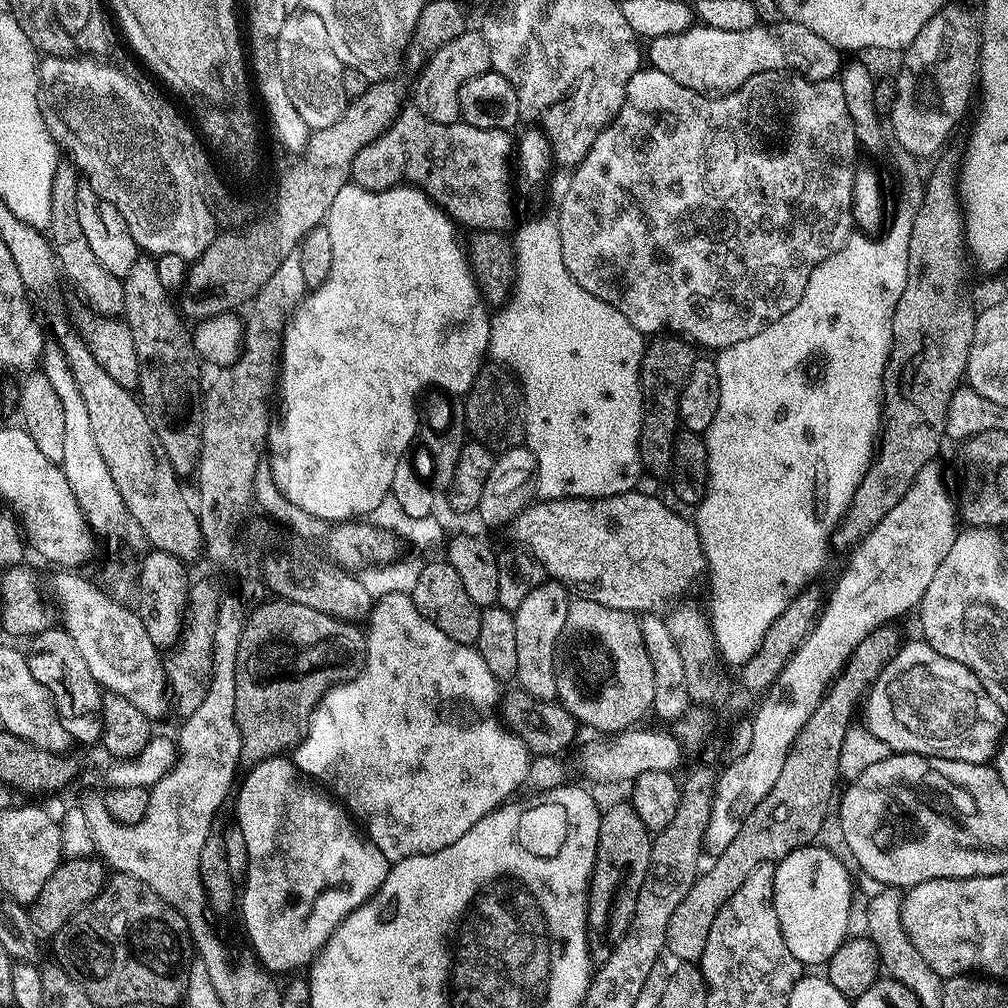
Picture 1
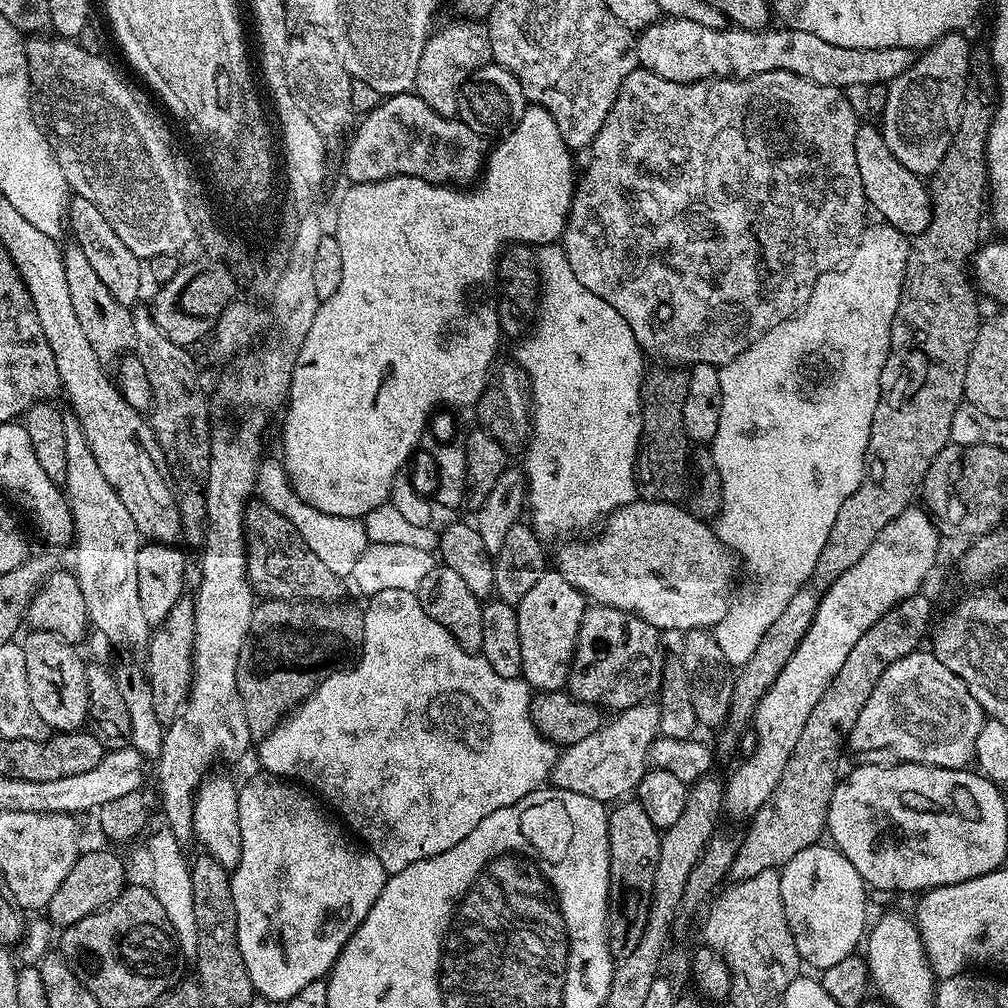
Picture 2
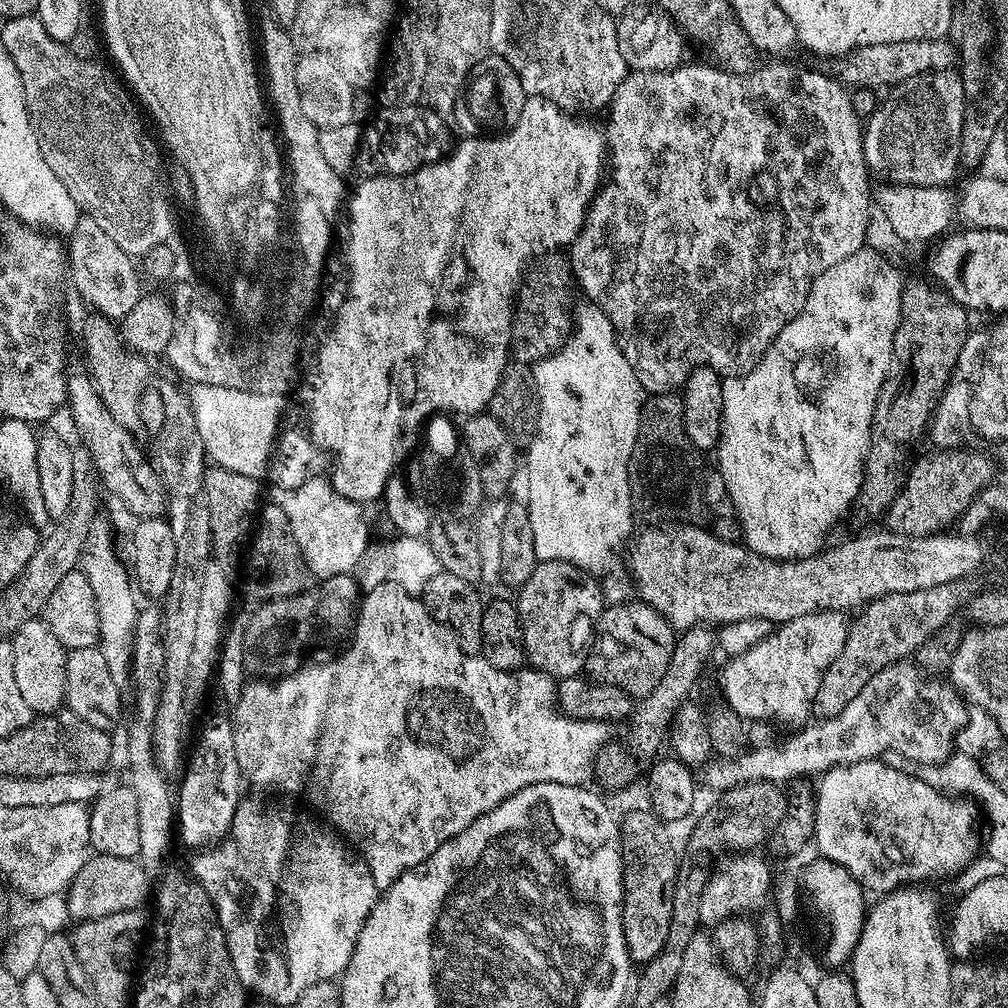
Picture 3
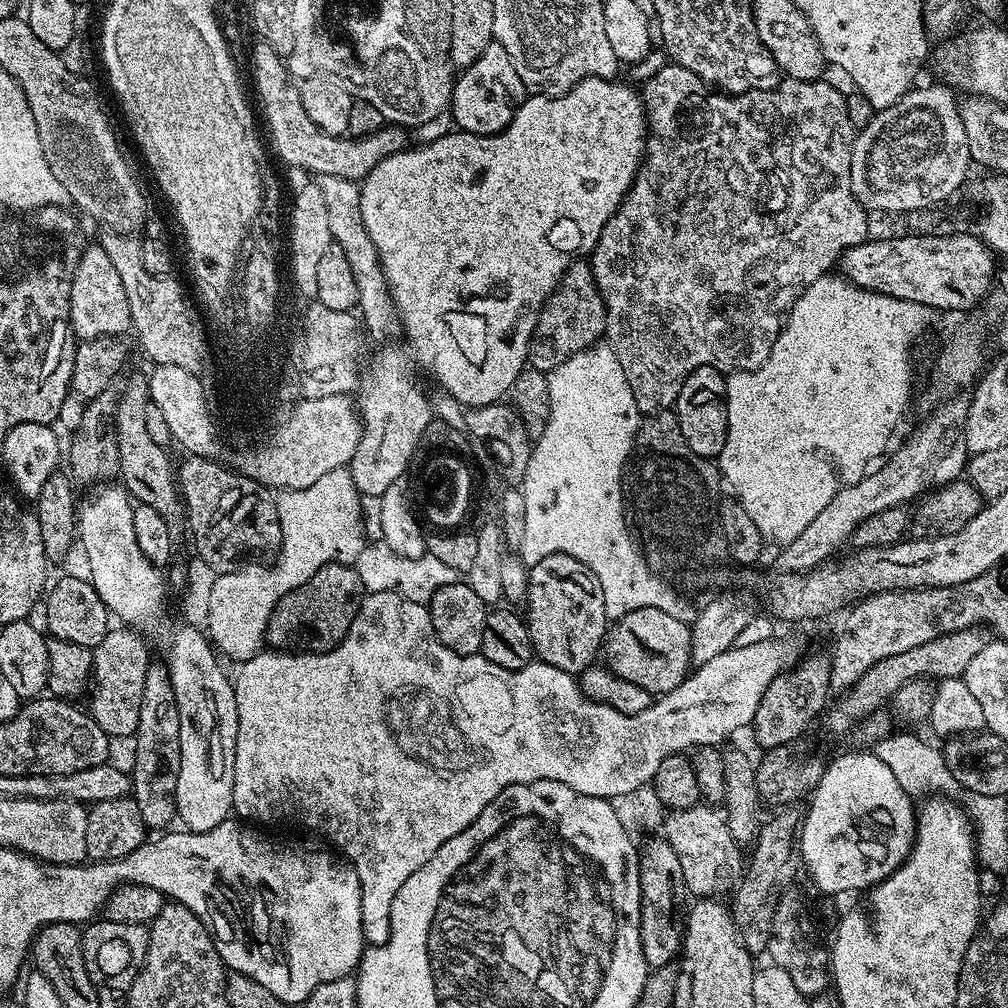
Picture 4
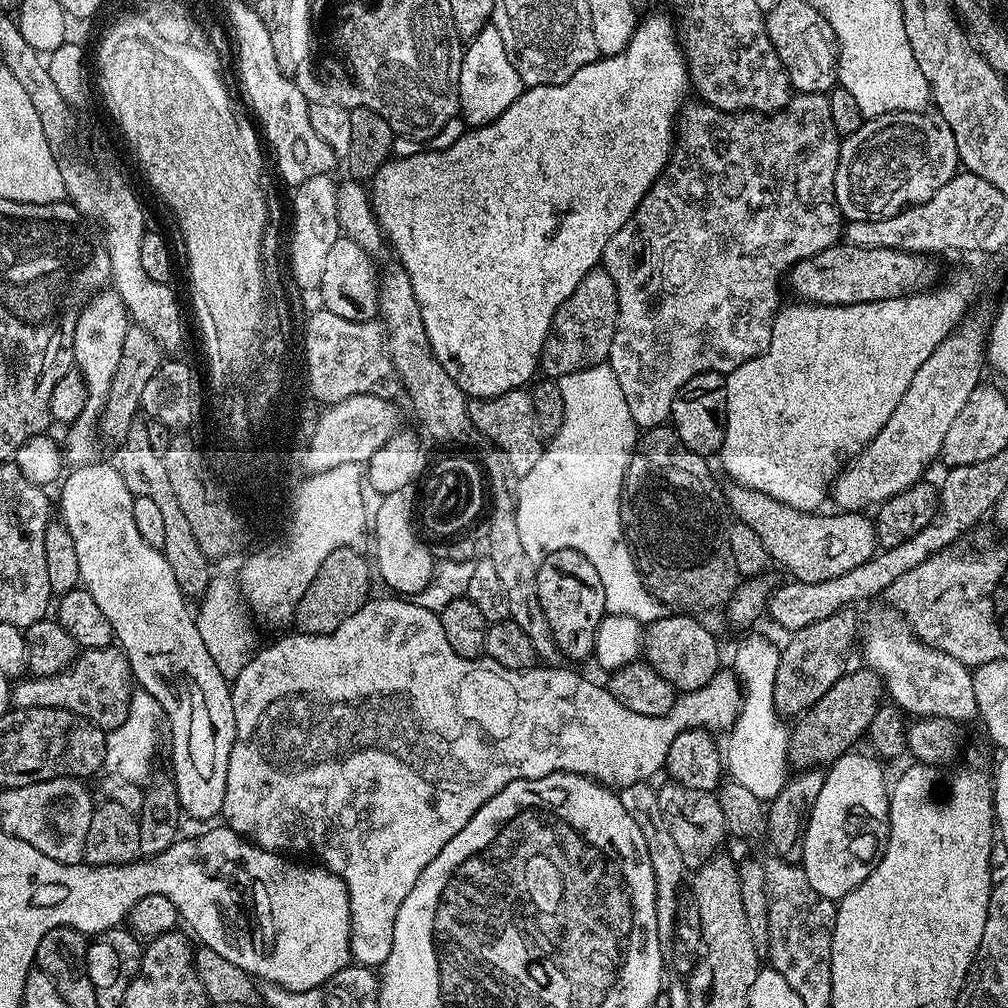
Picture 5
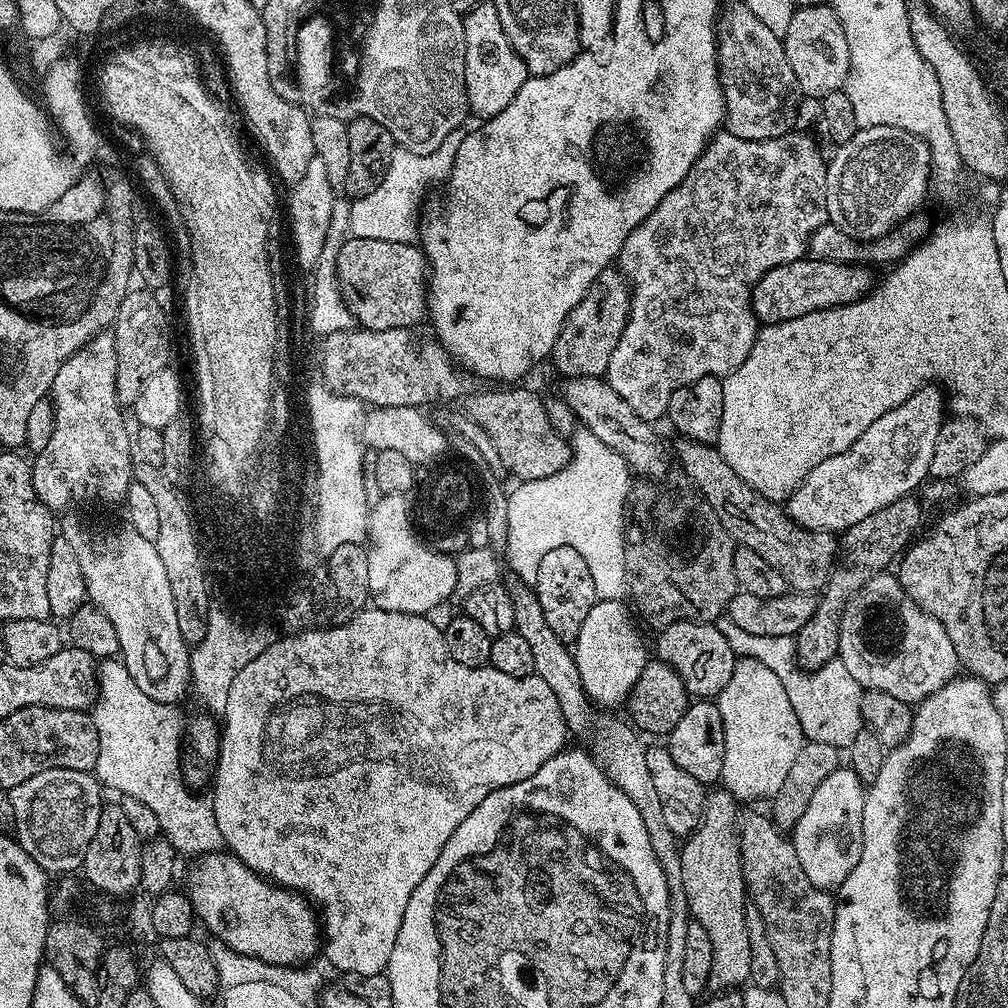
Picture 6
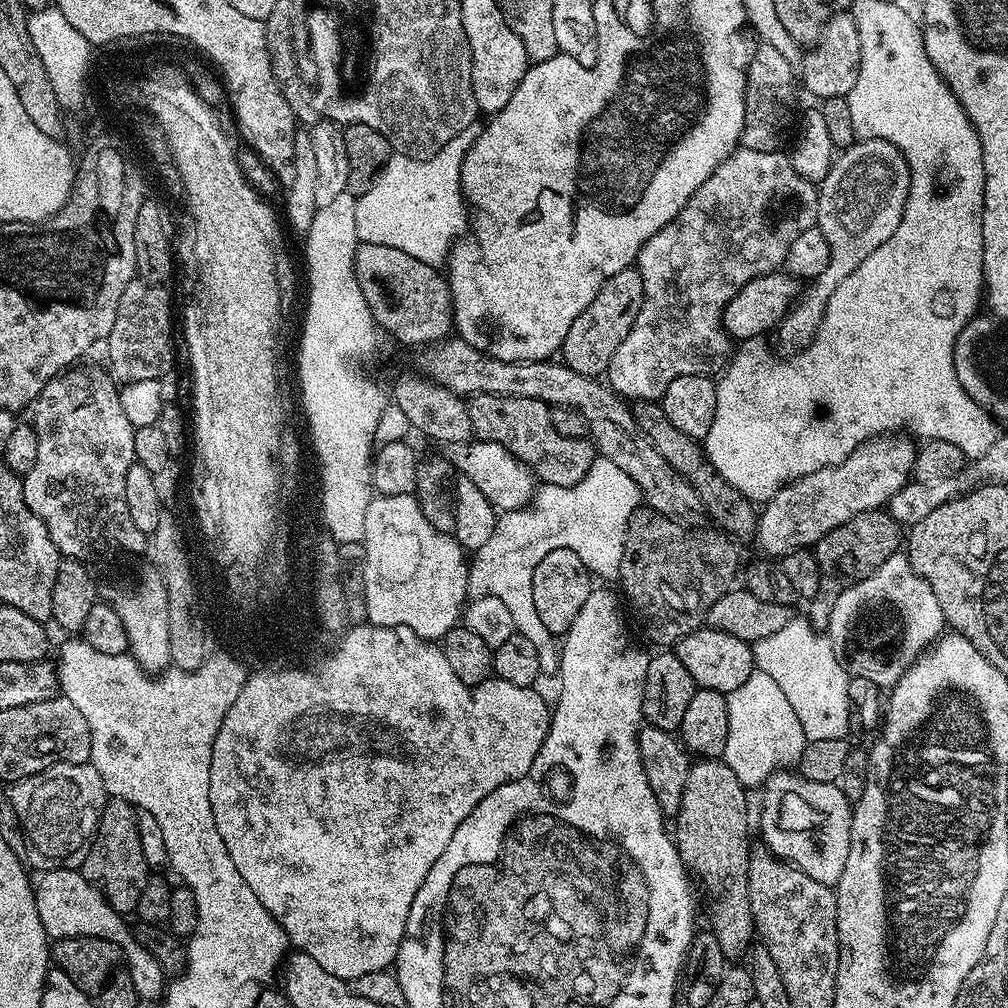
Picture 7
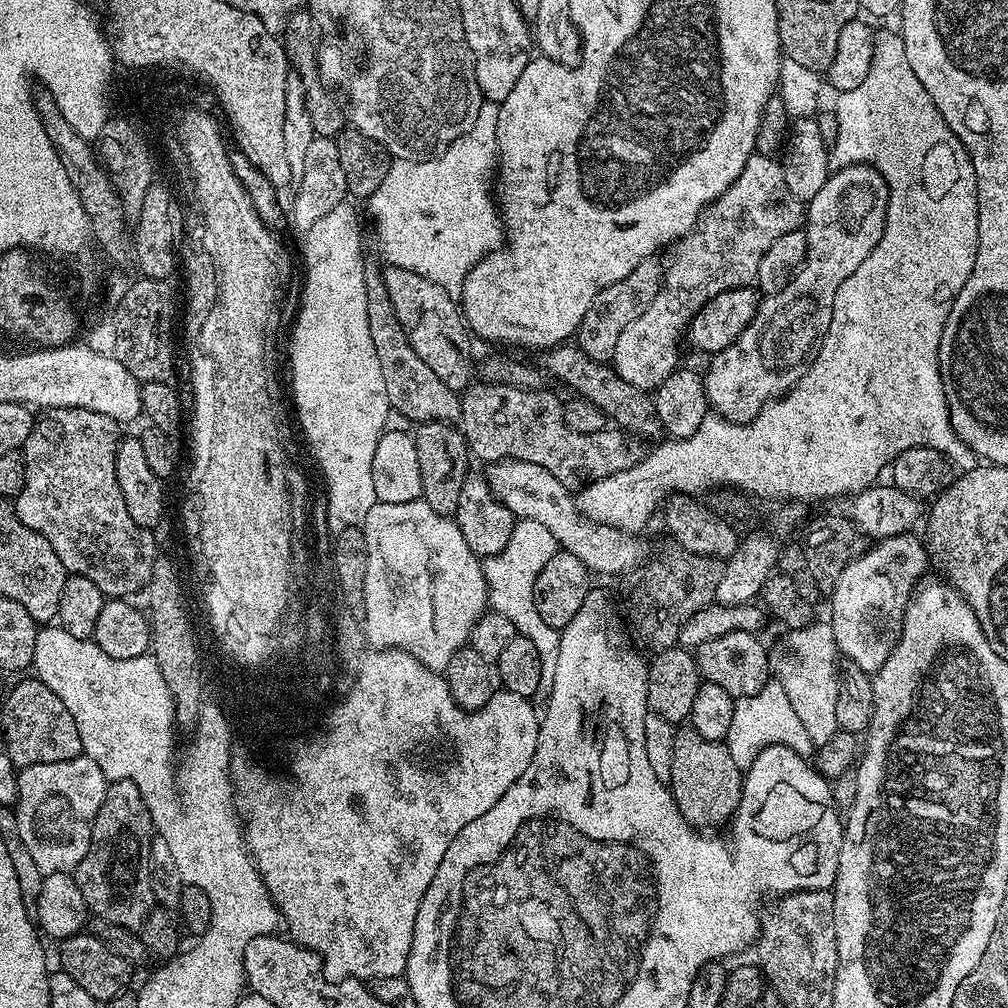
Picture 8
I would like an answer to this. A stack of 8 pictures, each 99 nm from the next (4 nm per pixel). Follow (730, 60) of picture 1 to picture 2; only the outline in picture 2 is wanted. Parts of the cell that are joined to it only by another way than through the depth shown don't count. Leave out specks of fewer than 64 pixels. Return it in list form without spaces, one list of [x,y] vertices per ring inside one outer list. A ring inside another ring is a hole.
[[[661,18],[649,28],[643,29],[635,37],[636,62],[647,72],[658,74],[658,78],[666,78],[670,82],[693,84],[696,80],[713,78],[735,78],[745,80],[748,76],[757,76],[763,72],[786,70],[798,74],[802,78],[810,78],[810,82],[818,82],[822,86],[834,86],[841,90],[867,86],[870,84],[888,84],[898,74],[902,74],[912,64],[914,52],[911,48],[847,48],[834,46],[834,42],[825,42],[818,34],[810,34],[806,30],[798,30],[787,26],[769,26],[759,32],[751,32],[735,26],[722,29],[708,29],[696,22]]]

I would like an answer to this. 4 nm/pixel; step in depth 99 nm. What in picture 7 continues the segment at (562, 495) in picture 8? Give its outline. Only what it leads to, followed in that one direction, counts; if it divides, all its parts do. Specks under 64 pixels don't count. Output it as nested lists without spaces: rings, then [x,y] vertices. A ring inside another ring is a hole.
[[[475,439],[466,443],[452,442],[443,445],[440,454],[459,475],[470,478],[497,511],[525,508],[535,495],[536,479],[532,471],[504,446],[489,440]]]

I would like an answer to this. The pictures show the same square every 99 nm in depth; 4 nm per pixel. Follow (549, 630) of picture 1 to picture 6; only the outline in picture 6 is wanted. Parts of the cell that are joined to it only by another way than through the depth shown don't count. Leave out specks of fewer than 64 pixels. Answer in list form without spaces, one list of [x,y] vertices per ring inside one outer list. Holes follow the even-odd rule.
[[[551,548],[536,568],[534,591],[542,606],[542,614],[546,614],[550,630],[554,630],[554,634],[558,634],[562,641],[575,642],[578,630],[582,630],[582,622],[586,622],[598,599],[596,577],[590,574],[588,560],[573,548]]]

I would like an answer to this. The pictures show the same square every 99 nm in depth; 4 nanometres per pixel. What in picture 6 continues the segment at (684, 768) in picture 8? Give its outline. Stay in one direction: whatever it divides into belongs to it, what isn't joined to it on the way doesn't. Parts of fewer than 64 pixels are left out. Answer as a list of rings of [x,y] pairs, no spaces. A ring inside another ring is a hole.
[[[719,790],[709,791],[704,801],[704,817],[700,825],[683,841],[680,849],[682,858],[682,886],[686,890],[688,910],[691,919],[700,924],[710,934],[710,943],[714,945],[714,966],[710,968],[709,989],[713,993],[739,989],[749,983],[750,974],[750,938],[746,938],[746,889],[742,874],[742,858],[740,857],[741,817],[736,817],[738,801],[731,792]]]

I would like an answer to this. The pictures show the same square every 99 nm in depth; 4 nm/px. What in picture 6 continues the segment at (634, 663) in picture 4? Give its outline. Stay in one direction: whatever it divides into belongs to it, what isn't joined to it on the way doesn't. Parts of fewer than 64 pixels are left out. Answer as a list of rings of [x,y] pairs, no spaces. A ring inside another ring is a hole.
[[[679,620],[663,625],[659,632],[656,648],[654,644],[655,655],[665,660],[682,678],[689,694],[696,698],[716,698],[719,692],[723,693],[727,689],[738,657],[715,623],[699,624]]]

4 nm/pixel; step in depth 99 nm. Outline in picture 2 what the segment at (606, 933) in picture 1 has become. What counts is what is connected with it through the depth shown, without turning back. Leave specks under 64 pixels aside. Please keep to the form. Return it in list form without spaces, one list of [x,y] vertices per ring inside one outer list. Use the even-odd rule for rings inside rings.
[[[635,798],[625,799],[615,805],[616,809],[608,812],[608,849],[610,850],[610,886],[608,887],[608,945],[613,957],[623,958],[634,954],[638,942],[642,942],[642,934],[646,930],[648,910],[652,899],[652,883],[654,870],[658,866],[660,853],[661,829],[650,822],[646,810],[642,810],[640,801]]]

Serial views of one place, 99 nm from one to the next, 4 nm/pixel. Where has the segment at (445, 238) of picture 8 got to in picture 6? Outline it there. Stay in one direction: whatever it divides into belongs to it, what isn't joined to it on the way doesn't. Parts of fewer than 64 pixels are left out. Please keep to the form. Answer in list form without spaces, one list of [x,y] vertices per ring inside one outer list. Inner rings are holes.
[[[463,127],[450,130],[450,134],[446,134],[446,142],[442,142],[442,146],[438,146],[438,150],[430,154],[414,154],[405,148],[396,147],[382,182],[378,182],[378,186],[374,186],[370,194],[355,197],[351,201],[348,232],[358,238],[382,238],[382,242],[413,243],[418,236],[418,221],[422,216],[420,207],[424,204],[424,195],[435,184],[443,185],[447,181],[454,166],[454,158],[458,154],[458,146],[462,146],[464,134]]]

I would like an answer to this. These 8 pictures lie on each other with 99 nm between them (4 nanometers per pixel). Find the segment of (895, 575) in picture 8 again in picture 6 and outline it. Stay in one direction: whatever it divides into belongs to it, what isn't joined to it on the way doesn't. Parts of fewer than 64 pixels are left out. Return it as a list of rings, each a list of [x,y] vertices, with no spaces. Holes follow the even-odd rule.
[[[892,574],[870,578],[870,582],[866,582],[866,586],[858,590],[858,594],[848,599],[848,605],[842,614],[838,659],[850,670],[851,677],[860,683],[864,690],[892,696],[895,700],[915,706],[942,686],[957,679],[962,665],[954,642],[950,642],[950,634],[946,634],[946,626],[942,626],[938,618],[915,604],[895,575],[888,575]]]

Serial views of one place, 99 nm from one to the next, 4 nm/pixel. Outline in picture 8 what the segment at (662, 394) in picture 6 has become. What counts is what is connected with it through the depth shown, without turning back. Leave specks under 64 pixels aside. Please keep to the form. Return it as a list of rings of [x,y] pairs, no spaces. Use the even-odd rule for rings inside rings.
[[[754,154],[746,162],[742,174],[714,202],[704,207],[696,224],[685,236],[681,236],[675,244],[667,249],[668,260],[664,264],[664,284],[658,290],[658,298],[644,313],[618,337],[618,346],[614,346],[614,354],[610,361],[618,375],[630,386],[638,386],[651,393],[659,384],[666,382],[670,374],[675,372],[680,360],[680,340],[685,339],[688,324],[714,298],[714,294],[722,294],[726,290],[749,287],[758,274],[758,262],[762,262],[762,254],[782,238],[782,234],[801,231],[806,220],[806,204],[794,194],[790,194],[784,177],[784,165],[779,159]]]

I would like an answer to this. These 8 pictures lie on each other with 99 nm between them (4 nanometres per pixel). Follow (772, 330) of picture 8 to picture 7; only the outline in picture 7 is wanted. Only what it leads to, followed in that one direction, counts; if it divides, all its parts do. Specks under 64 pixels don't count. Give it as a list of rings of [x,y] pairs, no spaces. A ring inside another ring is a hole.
[[[875,138],[857,139],[833,159],[832,168],[826,178],[820,181],[818,191],[820,197],[815,227],[820,229],[830,246],[830,258],[826,262],[826,268],[801,291],[796,297],[796,303],[774,328],[777,342],[784,348],[792,348],[788,350],[802,349],[815,338],[818,326],[826,314],[826,302],[830,302],[830,294],[834,294],[837,286],[846,282],[846,278],[850,278],[850,274],[854,274],[854,270],[858,270],[858,266],[862,266],[862,262],[866,262],[866,258],[870,258],[874,250],[883,248],[884,243],[892,239],[894,230],[898,230],[898,222],[902,218],[908,197],[908,164],[903,152],[899,152],[890,142]]]

